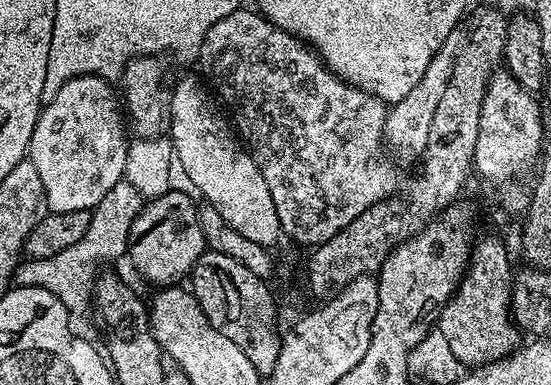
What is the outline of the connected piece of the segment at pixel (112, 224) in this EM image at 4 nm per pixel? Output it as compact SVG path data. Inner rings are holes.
M125 179L119 180L106 194L106 198L102 198L102 202L91 209L86 234L82 234L82 238L74 242L74 246L66 246L66 250L50 258L25 259L18 268L19 283L25 288L50 290L50 294L54 294L54 298L58 298L58 302L66 306L68 325L74 330L79 329L79 324L84 320L84 303L87 300L89 303L90 289L94 284L92 264L99 260L116 260L127 253L132 220L145 203L145 197L140 196L134 186Z

